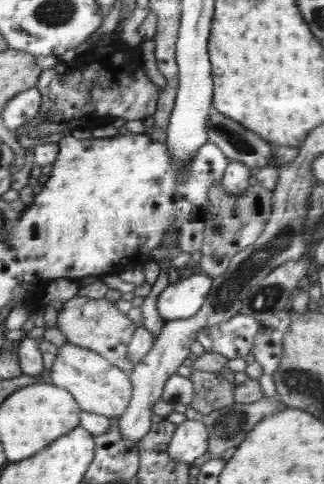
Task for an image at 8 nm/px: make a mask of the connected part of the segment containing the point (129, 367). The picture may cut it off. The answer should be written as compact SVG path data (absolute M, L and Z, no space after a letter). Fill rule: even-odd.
M73 296L63 303L63 308L59 312L57 327L63 333L63 340L66 342L98 352L101 356L105 356L111 364L121 368L127 374L133 371L134 365L130 363L127 352L131 339L134 338L137 330L137 323L127 319L127 315L121 313L110 300Z

